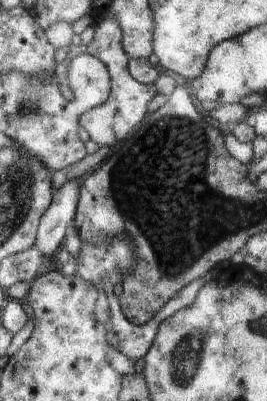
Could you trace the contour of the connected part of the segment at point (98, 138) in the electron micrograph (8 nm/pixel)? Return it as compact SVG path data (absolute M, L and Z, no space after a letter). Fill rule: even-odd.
M102 17L95 28L92 43L87 46L72 45L68 56L62 60L62 67L65 67L78 55L92 55L99 58L109 70L111 93L108 100L94 108L86 109L84 115L80 116L80 121L83 122L82 127L86 129L91 140L98 146L114 146L116 142L120 142L122 138L126 138L132 131L140 127L149 113L150 101L157 94L154 85L142 84L130 74L130 58L123 49L122 37L123 30L116 18Z

